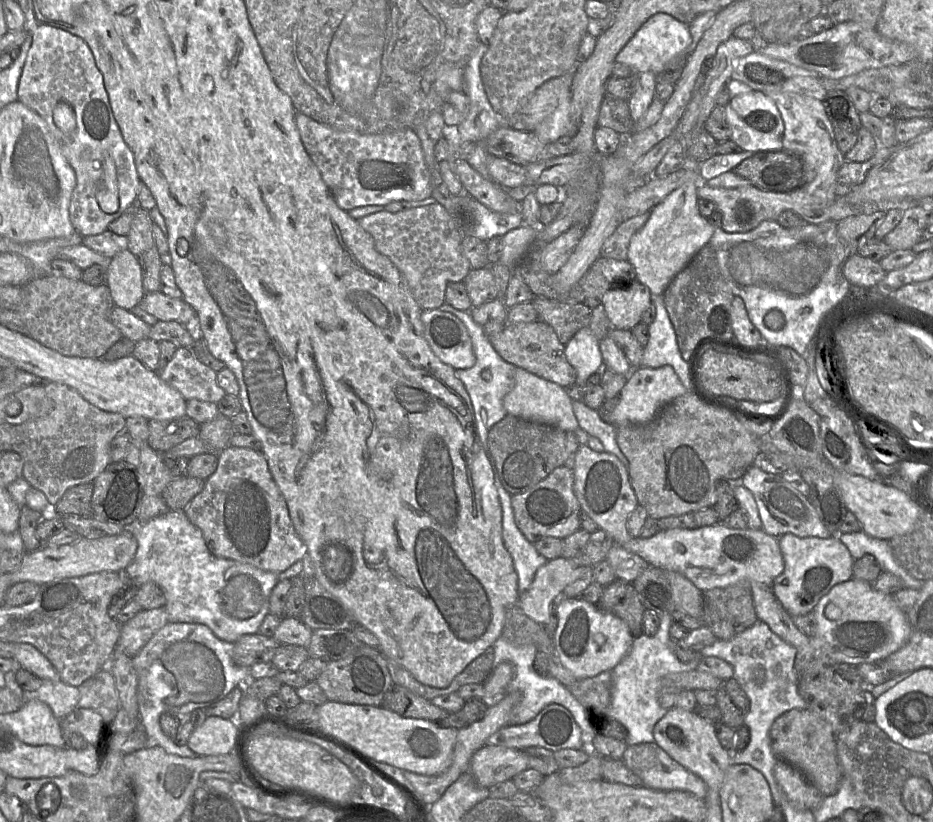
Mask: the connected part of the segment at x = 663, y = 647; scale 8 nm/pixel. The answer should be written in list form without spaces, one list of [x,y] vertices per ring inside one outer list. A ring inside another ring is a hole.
[[[664,613],[663,615],[661,615],[659,617],[660,617],[660,624],[659,624],[658,631],[656,632],[656,634],[653,635],[653,636],[648,636],[648,635],[642,633],[640,636],[634,637],[634,640],[632,642],[632,645],[631,645],[629,652],[610,671],[611,672],[611,680],[612,680],[611,700],[610,700],[610,705],[608,707],[608,714],[607,715],[608,715],[609,718],[616,720],[623,727],[626,728],[627,736],[626,736],[626,739],[625,739],[625,743],[627,744],[627,746],[633,746],[633,745],[637,745],[637,744],[641,744],[641,743],[648,743],[648,742],[652,743],[652,742],[654,742],[653,728],[654,728],[655,724],[667,713],[667,709],[663,708],[659,703],[659,696],[660,696],[661,689],[662,688],[669,688],[669,687],[662,687],[662,678],[664,676],[668,675],[668,674],[671,674],[671,673],[688,672],[688,671],[695,670],[695,669],[697,669],[699,662],[703,658],[699,653],[699,654],[695,655],[695,658],[692,661],[690,661],[688,663],[681,662],[677,658],[677,656],[675,655],[675,653],[673,652],[672,647],[671,647],[671,638],[669,636],[669,629],[670,629],[671,624],[673,623],[672,614],[671,613]]]

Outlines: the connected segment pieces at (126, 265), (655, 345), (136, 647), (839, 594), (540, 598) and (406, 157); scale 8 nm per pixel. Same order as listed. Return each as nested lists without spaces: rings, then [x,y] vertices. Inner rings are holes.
[[[129,250],[115,254],[106,271],[106,285],[116,306],[131,310],[146,294],[139,259]]]
[[[663,294],[652,295],[651,303],[655,307],[655,319],[648,326],[649,339],[643,350],[641,366],[659,368],[669,365],[674,369],[683,386],[690,390],[688,364],[679,351]]]
[[[164,606],[141,610],[132,619],[120,625],[117,647],[127,656],[134,657],[151,637],[168,622]]]
[[[851,578],[834,585],[812,610],[816,632],[811,645],[831,659],[858,666],[885,660],[900,649],[910,637],[907,614],[899,608],[893,595],[876,590],[870,582]]]
[[[572,558],[548,560],[538,568],[528,590],[520,594],[517,605],[535,622],[547,624],[551,604],[563,596],[567,585],[579,578],[579,567]]]
[[[296,112],[295,120],[307,153],[343,210],[431,197],[433,171],[425,163],[421,142],[413,129],[363,134],[334,129],[300,112]]]

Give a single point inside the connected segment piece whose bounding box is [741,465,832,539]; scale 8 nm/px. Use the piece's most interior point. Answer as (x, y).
(782, 509)

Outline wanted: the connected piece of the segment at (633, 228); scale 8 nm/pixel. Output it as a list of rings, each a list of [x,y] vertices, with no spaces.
[[[647,211],[620,223],[614,233],[604,242],[600,257],[627,260],[632,237],[646,224],[649,217],[650,211]]]

